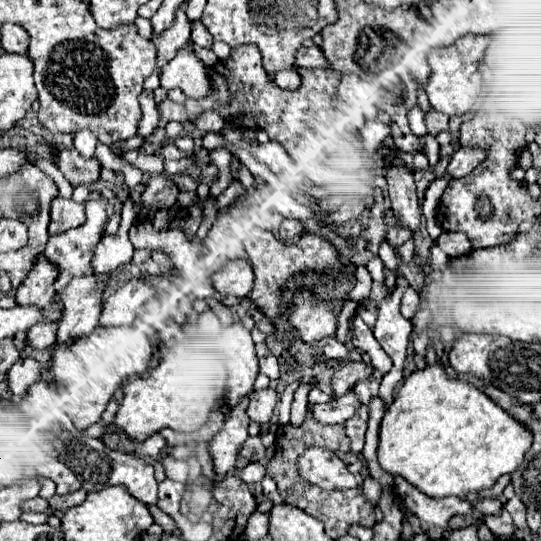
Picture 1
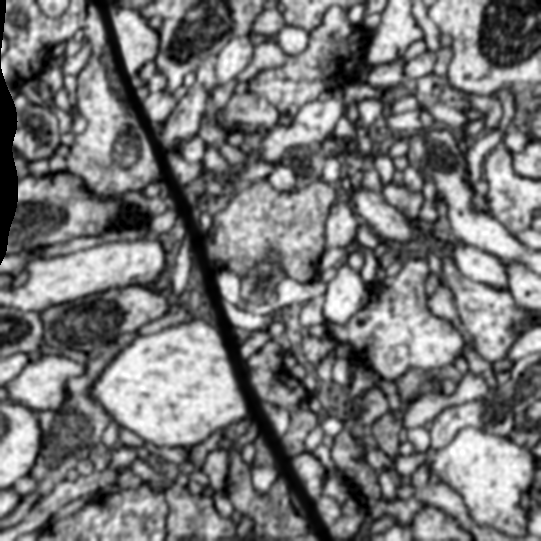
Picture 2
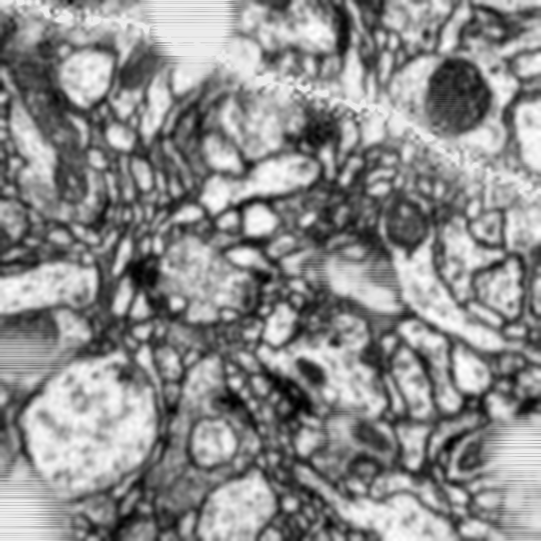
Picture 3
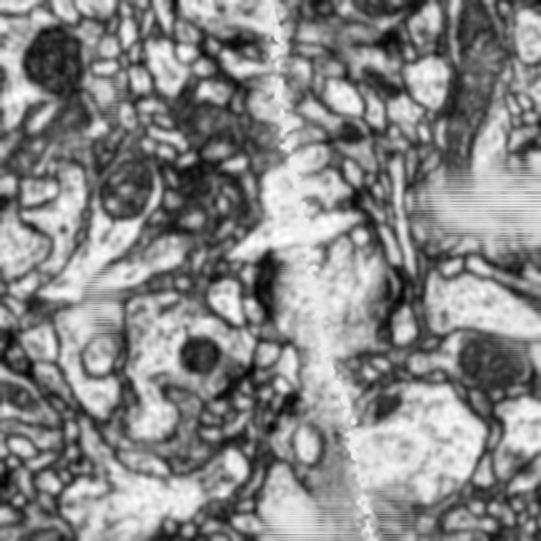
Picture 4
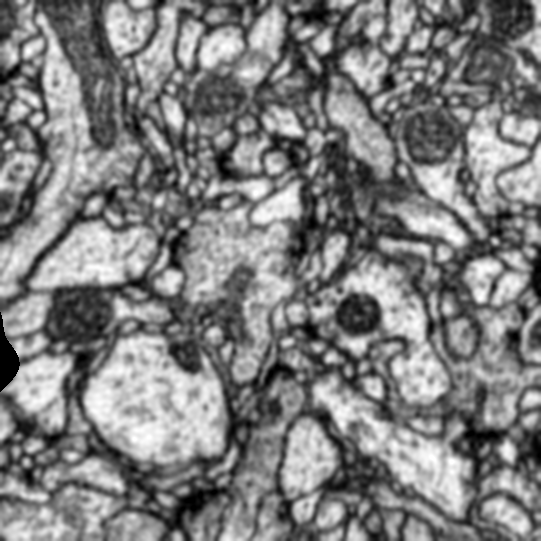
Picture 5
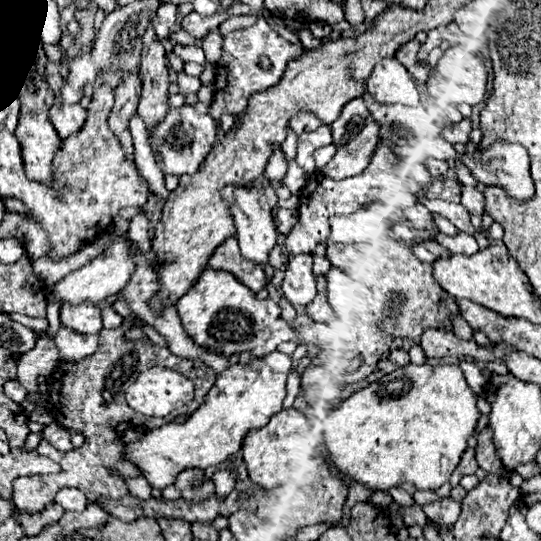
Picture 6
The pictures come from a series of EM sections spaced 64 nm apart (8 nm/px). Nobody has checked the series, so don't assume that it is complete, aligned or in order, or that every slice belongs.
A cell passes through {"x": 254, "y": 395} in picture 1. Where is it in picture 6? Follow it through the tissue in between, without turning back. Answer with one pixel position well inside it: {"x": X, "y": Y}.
{"x": 319, "y": 311}

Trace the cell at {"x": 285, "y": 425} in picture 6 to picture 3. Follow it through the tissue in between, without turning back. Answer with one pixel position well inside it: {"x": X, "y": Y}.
{"x": 233, "y": 516}

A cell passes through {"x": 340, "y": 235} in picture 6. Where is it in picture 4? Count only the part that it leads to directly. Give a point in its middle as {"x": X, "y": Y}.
{"x": 286, "y": 227}

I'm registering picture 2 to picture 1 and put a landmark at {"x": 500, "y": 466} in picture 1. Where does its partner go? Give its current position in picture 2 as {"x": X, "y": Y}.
{"x": 113, "y": 416}

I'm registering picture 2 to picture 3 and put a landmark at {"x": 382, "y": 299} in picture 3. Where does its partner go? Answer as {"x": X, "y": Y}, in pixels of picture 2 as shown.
{"x": 439, "y": 239}

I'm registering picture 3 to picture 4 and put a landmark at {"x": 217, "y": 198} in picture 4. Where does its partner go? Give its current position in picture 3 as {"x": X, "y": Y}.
{"x": 322, "y": 229}

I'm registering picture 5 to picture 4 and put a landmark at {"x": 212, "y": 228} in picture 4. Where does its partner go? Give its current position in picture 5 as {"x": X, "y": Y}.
{"x": 344, "y": 183}

